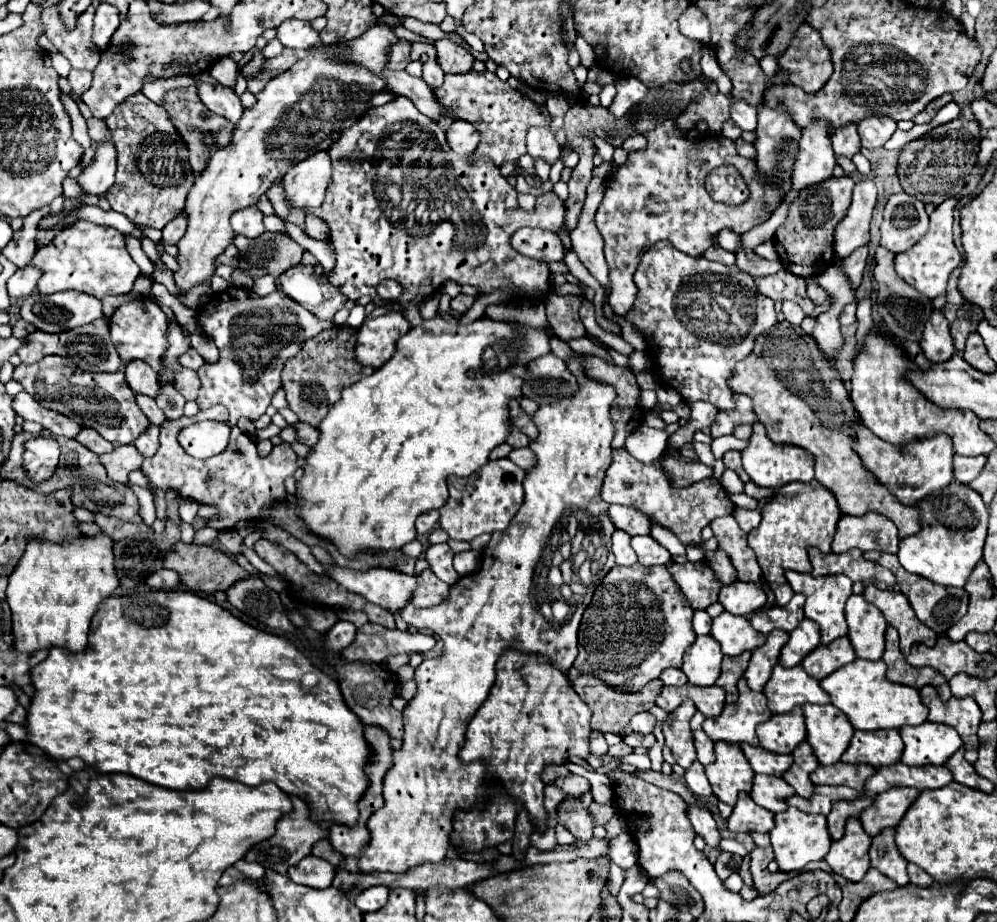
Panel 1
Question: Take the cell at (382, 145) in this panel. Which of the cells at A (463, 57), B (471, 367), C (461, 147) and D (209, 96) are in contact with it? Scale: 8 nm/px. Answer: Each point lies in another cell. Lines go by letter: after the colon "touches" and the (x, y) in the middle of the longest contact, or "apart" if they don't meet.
A: apart
B: touches (419, 324)
C: touches (451, 147)
D: apart

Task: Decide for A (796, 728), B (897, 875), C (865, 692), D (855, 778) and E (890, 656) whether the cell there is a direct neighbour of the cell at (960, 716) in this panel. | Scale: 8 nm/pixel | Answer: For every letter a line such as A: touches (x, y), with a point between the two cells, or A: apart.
A: apart
B: apart
C: touches (924, 703)
D: apart
E: touches (936, 692)

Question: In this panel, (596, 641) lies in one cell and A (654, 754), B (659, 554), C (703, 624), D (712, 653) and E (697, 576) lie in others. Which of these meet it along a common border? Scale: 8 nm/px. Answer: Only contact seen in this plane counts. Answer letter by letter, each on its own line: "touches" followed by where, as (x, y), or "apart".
A: apart
B: touches (650, 566)
C: touches (692, 625)
D: touches (686, 651)
E: touches (679, 588)

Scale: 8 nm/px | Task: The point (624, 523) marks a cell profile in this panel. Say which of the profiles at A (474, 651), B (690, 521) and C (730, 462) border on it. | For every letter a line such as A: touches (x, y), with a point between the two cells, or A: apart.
A: touches (610, 519)
B: touches (633, 507)
C: apart

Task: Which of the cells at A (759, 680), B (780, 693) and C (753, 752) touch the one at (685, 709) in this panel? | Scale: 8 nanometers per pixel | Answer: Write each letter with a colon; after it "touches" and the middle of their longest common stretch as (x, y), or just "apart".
A: apart
B: apart
C: apart

